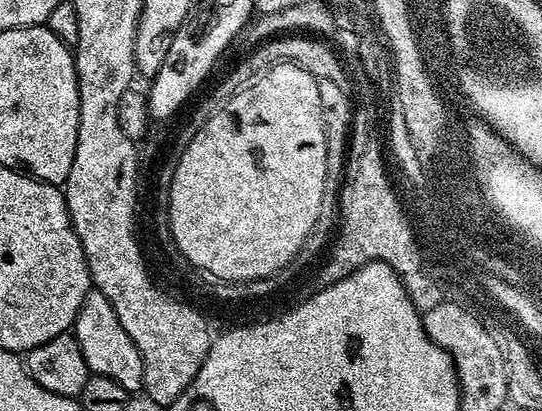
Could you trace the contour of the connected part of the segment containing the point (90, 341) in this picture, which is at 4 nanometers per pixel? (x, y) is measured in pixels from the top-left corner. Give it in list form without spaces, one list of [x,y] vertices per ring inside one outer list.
[[[89,291],[86,301],[82,301],[82,309],[76,318],[74,334],[78,341],[78,349],[82,349],[82,357],[86,357],[89,372],[102,377],[110,377],[110,381],[118,381],[122,389],[129,393],[140,393],[144,390],[144,366],[142,353],[138,353],[138,345],[130,341],[130,333],[122,329],[122,321],[118,321],[118,313],[114,313],[114,305],[101,291]]]

